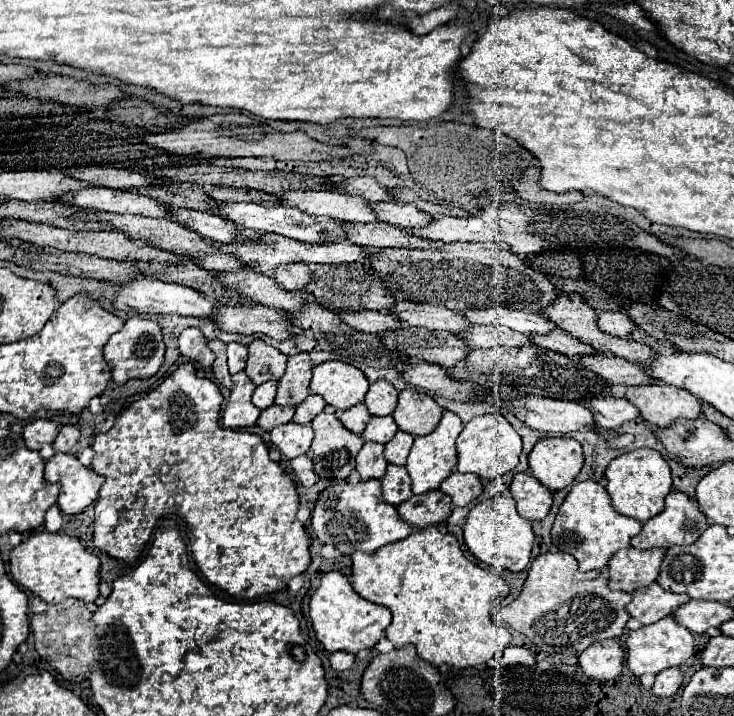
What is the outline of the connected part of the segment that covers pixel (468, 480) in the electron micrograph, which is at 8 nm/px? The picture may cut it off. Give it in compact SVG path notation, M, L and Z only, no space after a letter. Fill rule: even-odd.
M454 472L442 482L440 490L444 494L452 496L454 506L466 506L466 504L474 502L482 494L482 480L478 476L474 476L474 474Z

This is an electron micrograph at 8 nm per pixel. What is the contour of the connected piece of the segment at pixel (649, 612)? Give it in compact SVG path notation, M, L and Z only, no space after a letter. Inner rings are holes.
M652 584L648 588L638 588L632 594L632 602L628 604L628 612L632 618L640 620L642 624L654 624L668 614L674 614L690 596L686 594L672 594L662 590L662 586Z

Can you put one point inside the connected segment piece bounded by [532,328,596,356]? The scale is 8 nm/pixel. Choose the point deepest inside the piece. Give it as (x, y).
(560, 341)

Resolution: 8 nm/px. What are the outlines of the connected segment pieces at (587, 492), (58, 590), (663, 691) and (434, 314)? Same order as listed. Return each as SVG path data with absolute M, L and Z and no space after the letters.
M578 482L568 492L564 504L552 526L552 542L572 554L578 562L580 572L596 570L608 564L614 552L622 548L630 548L630 538L642 530L642 522L622 516L614 510L610 494L598 482Z
M34 532L20 546L10 552L10 574L16 584L30 590L34 596L46 604L58 604L66 598L78 598L84 602L94 602L100 592L100 560L96 554L86 552L82 542L66 532Z
M670 668L670 670L660 672L656 676L652 692L656 696L674 696L680 686L682 686L682 672L680 672L680 668Z
M396 302L394 308L390 308L386 312L398 316L398 320L408 324L408 326L422 326L422 328L428 328L428 330L460 332L462 328L466 330L470 326L470 322L466 322L462 314L448 310L444 306L434 306L434 304Z

